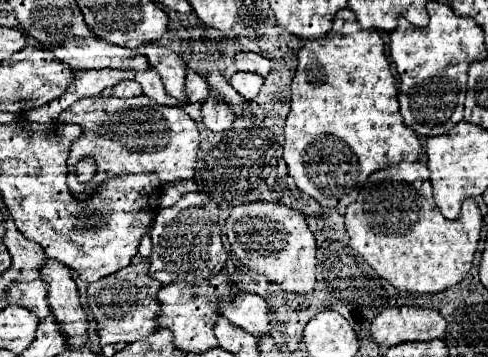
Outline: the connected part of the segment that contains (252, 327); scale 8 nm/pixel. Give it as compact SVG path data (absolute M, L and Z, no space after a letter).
M237 292L235 300L225 306L219 306L219 314L237 324L239 328L251 332L253 336L269 334L267 302L257 294Z

